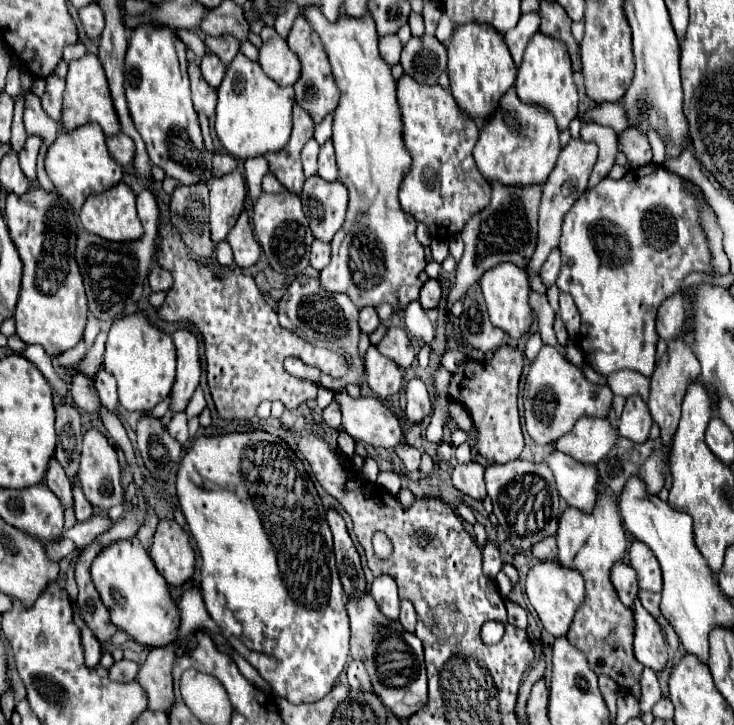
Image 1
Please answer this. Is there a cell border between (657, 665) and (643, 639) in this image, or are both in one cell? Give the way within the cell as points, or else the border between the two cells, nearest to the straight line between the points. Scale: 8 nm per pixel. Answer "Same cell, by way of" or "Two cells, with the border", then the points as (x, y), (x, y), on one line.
Same cell, by way of (649, 657)

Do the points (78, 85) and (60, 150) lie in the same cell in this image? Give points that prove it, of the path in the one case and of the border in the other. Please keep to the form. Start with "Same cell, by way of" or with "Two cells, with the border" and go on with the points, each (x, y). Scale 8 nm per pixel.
Two cells, with the border (61, 131), (71, 132), (80, 126), (84, 126), (84, 124), (96, 123), (100, 125), (101, 131), (107, 137)

